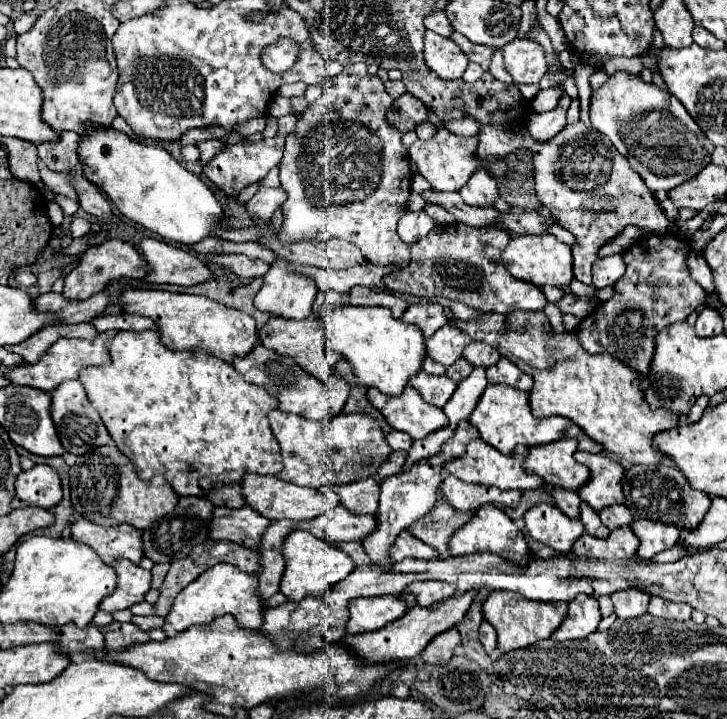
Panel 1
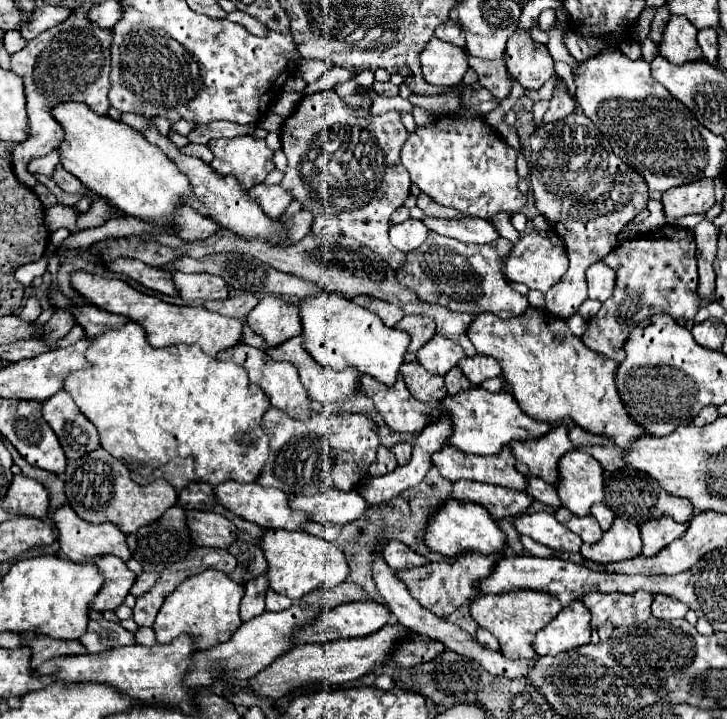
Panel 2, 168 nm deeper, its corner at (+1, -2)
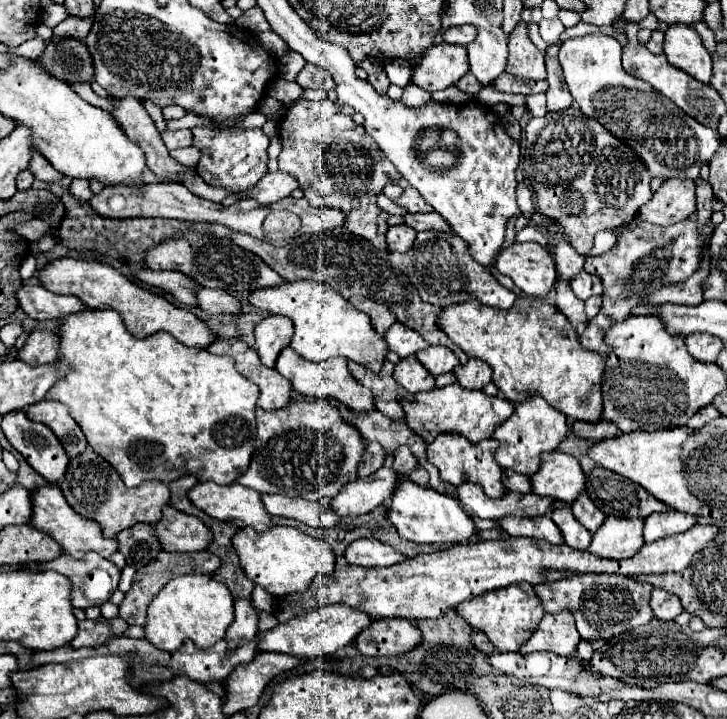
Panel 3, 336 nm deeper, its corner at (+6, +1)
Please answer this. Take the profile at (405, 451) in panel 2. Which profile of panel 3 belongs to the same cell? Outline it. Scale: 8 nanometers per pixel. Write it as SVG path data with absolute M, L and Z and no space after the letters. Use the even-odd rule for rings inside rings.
M406 446L398 448L398 452L394 452L394 470L398 474L402 474L402 476L410 474L416 468L416 464L418 464L416 458L412 456L412 452Z

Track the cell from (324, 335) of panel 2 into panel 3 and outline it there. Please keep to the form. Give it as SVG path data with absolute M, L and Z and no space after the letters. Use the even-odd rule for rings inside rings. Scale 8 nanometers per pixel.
M312 280L284 282L282 286L276 288L254 290L250 302L264 312L284 314L292 320L294 336L290 346L302 358L312 362L326 362L328 358L344 356L348 360L362 364L364 368L370 368L372 372L382 370L382 364L388 354L388 344L384 336L378 336L374 332L374 326L370 324L370 316L354 308L346 298L342 298L340 292L334 292L334 288Z

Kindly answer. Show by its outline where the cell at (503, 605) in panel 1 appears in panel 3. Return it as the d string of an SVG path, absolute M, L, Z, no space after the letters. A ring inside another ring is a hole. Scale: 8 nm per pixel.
M512 584L510 588L500 588L498 592L486 592L486 596L476 596L474 600L462 602L456 612L474 630L482 630L502 652L518 650L534 634L542 616L546 614L532 584Z

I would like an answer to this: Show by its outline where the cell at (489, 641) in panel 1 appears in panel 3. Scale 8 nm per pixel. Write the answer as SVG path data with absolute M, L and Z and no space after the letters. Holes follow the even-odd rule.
M474 630L474 632L472 632L472 644L474 644L480 652L494 652L492 642L490 642L490 640L486 638L486 634L480 632L480 630Z

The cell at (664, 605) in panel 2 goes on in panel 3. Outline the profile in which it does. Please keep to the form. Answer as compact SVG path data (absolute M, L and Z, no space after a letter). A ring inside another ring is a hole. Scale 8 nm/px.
M658 588L652 590L650 608L654 610L654 616L660 620L674 620L682 612L682 604L680 604L678 596L658 590Z

